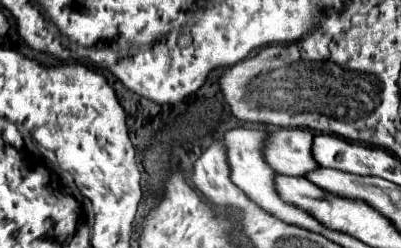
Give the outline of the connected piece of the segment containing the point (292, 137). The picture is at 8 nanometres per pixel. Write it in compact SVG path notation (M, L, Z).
M283 128L271 134L269 142L267 142L267 150L265 150L265 158L267 162L281 174L287 176L307 176L311 170L317 170L319 164L313 160L311 154L311 142L313 142L315 134L311 130L303 130L303 128Z

